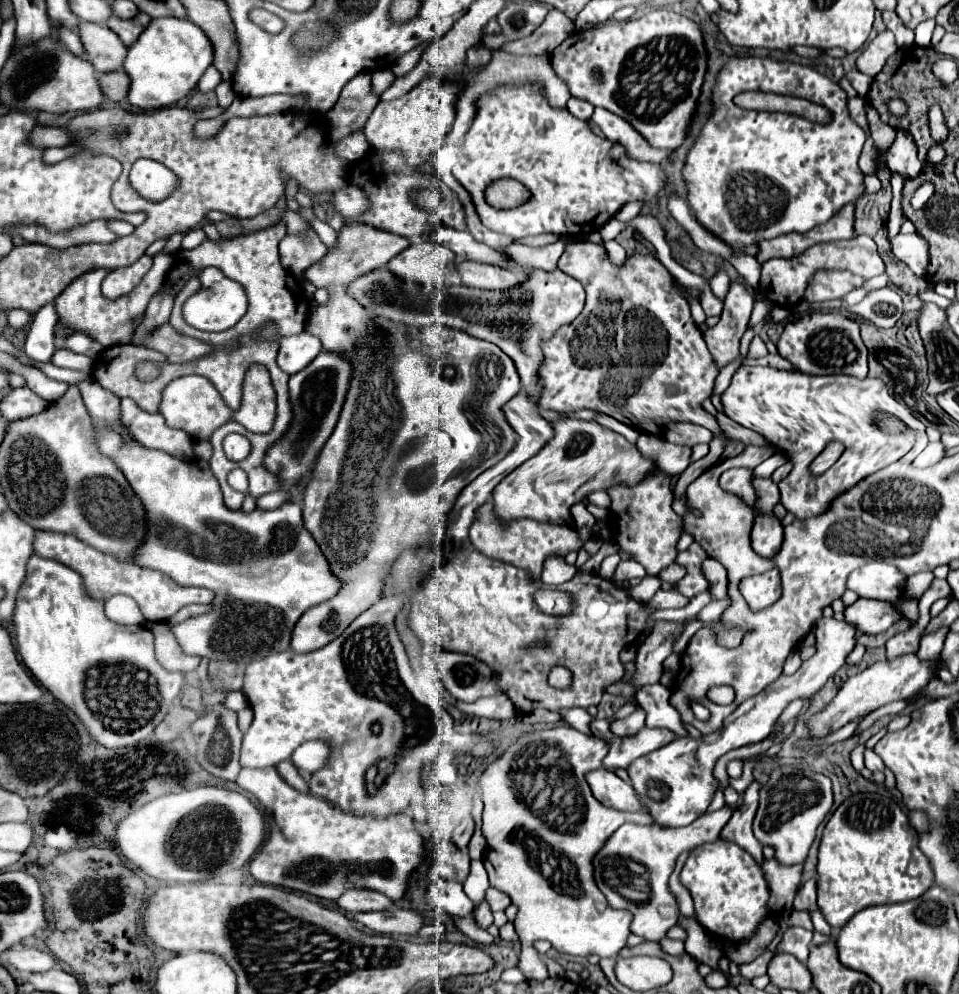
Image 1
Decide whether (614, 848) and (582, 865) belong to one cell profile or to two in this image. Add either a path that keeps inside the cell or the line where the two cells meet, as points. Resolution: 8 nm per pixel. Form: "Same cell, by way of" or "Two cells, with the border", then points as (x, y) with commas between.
Two cells, with the border (631, 823), (622, 824), (608, 838), (608, 841), (605, 841), (602, 849), (593, 859), (594, 878), (597, 887), (602, 891), (605, 898)

